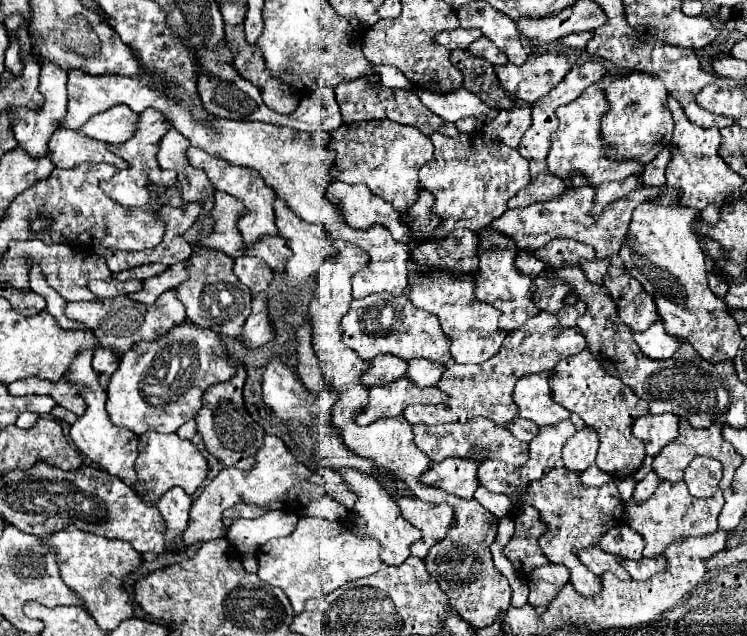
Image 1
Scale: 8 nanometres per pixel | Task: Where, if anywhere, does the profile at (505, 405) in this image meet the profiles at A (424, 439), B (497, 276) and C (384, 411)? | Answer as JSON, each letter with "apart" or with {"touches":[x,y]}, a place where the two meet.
{"A":{"touches":[460,422]},"B":{"touches":[524,322]},"C":{"touches":[430,404]}}

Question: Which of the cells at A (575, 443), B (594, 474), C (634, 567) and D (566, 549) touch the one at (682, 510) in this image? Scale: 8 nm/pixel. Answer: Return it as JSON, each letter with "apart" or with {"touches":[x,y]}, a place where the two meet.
{"A":"apart","B":"apart","C":{"touches":[653,558]},"D":{"touches":[623,511]}}

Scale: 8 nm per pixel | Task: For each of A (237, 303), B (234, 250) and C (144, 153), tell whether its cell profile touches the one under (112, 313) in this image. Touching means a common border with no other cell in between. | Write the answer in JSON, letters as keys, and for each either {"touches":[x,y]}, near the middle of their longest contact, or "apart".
{"A":{"touches":[182,303]},"B":"apart","C":"apart"}

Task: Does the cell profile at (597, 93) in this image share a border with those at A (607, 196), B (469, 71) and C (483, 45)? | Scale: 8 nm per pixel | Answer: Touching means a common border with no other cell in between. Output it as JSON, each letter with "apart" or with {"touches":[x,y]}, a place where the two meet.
{"A":{"touches":[618,180]},"B":"apart","C":"apart"}

